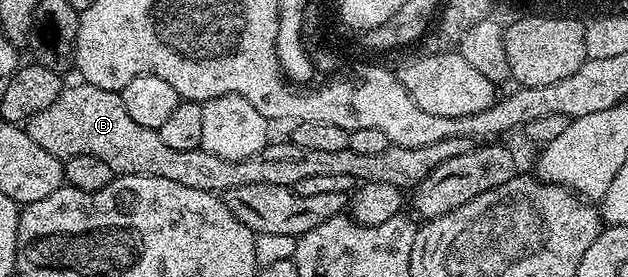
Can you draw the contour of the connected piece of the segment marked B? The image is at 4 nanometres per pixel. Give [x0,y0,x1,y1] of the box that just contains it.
[27,84,474,195]

